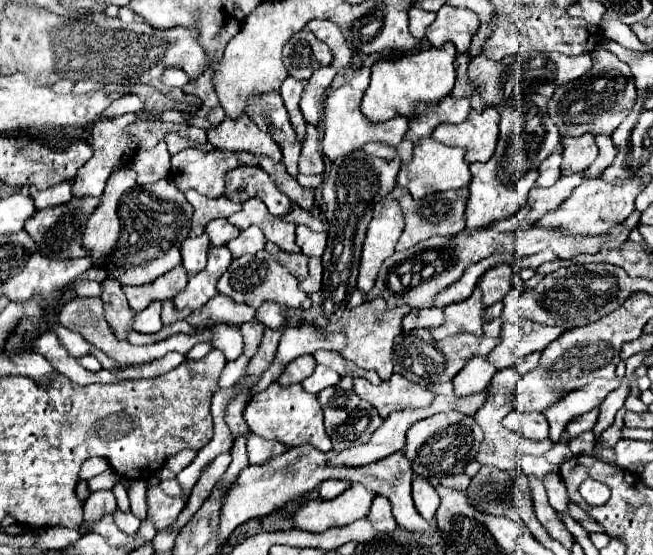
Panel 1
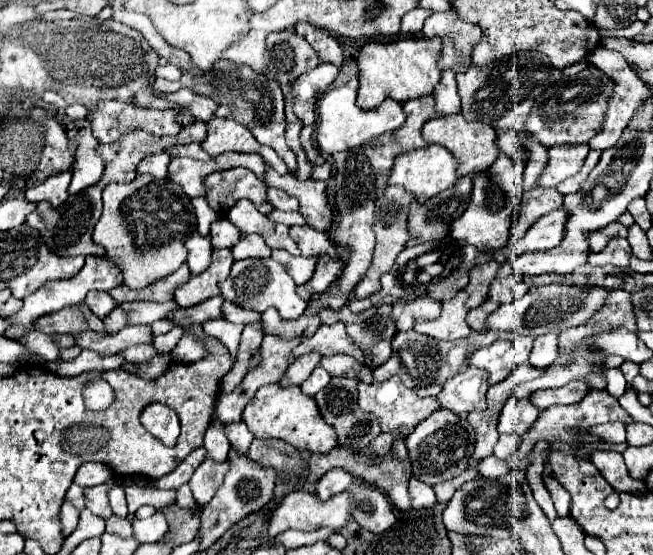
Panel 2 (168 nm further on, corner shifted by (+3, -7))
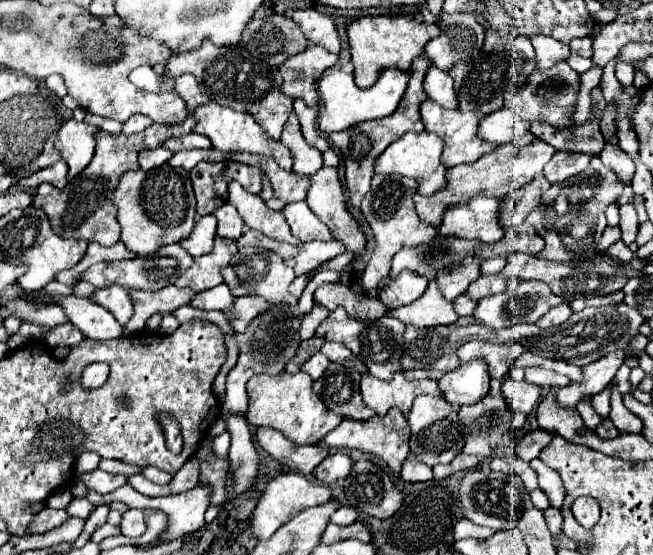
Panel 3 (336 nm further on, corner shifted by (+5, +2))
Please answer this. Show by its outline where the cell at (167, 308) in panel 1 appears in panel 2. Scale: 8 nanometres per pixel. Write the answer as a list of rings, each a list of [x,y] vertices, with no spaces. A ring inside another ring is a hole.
[[[174,300],[158,304],[158,302],[132,302],[132,304],[120,304],[124,310],[132,314],[130,324],[152,324],[154,320],[170,320],[170,314],[178,308]]]

